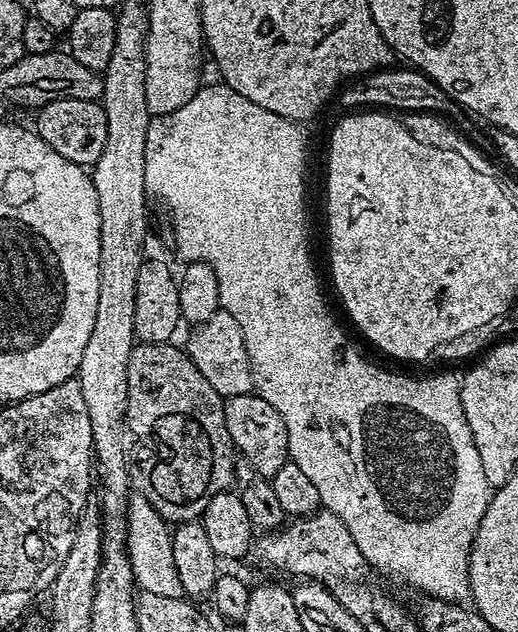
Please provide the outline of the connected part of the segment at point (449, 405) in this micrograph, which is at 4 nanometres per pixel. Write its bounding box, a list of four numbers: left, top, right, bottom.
[145,85,491,604]

